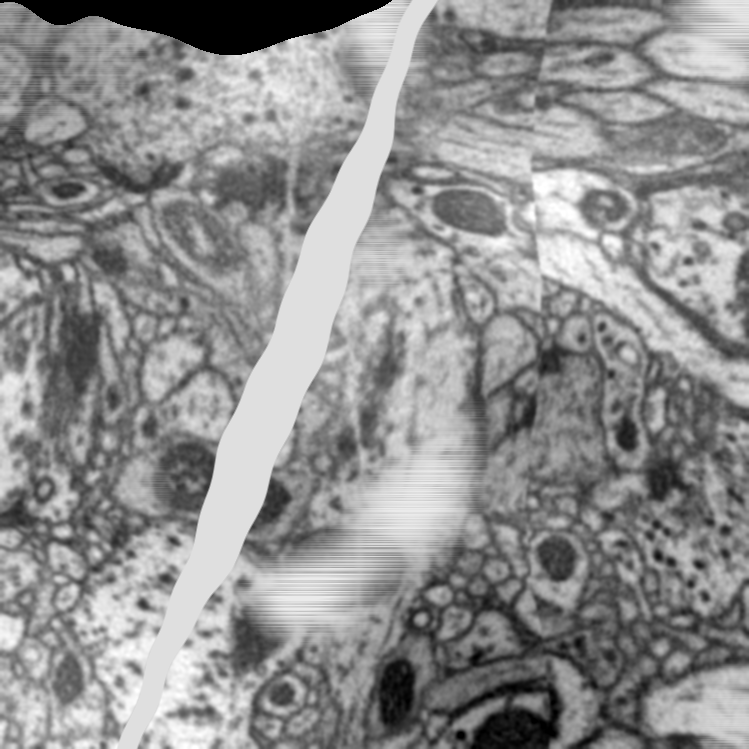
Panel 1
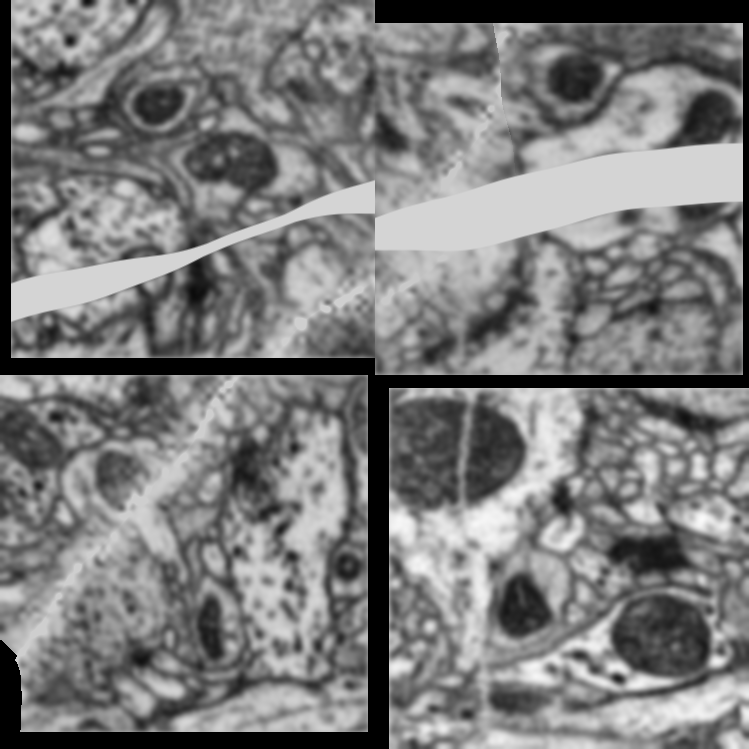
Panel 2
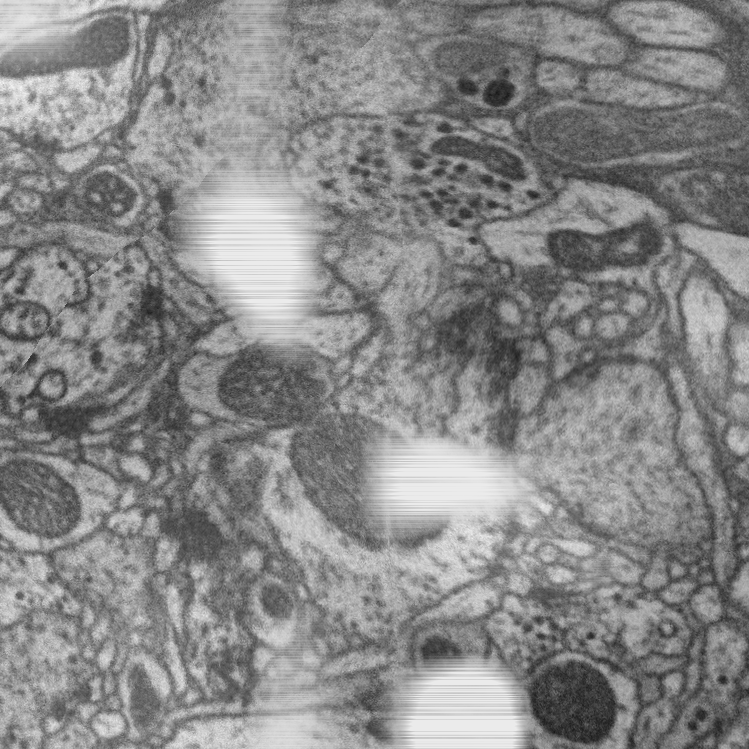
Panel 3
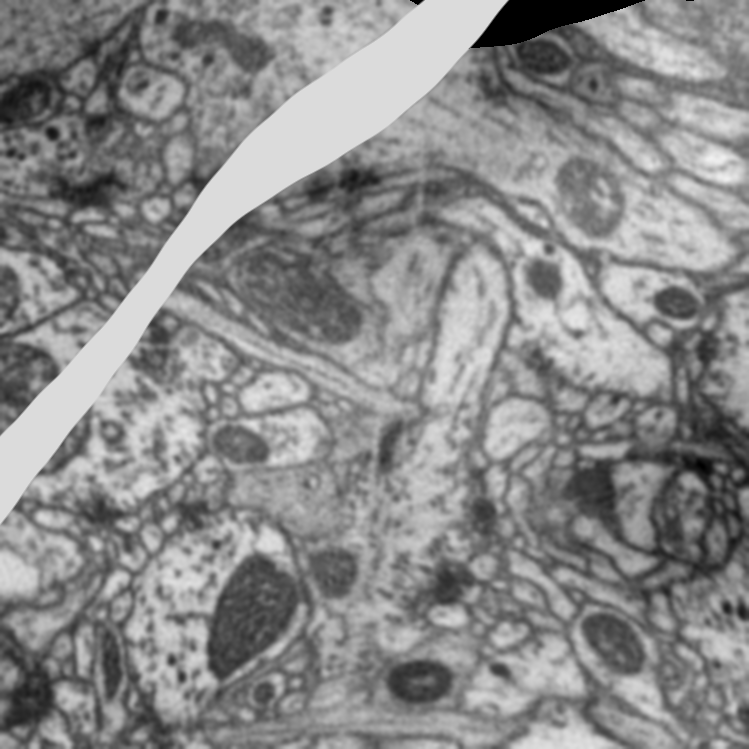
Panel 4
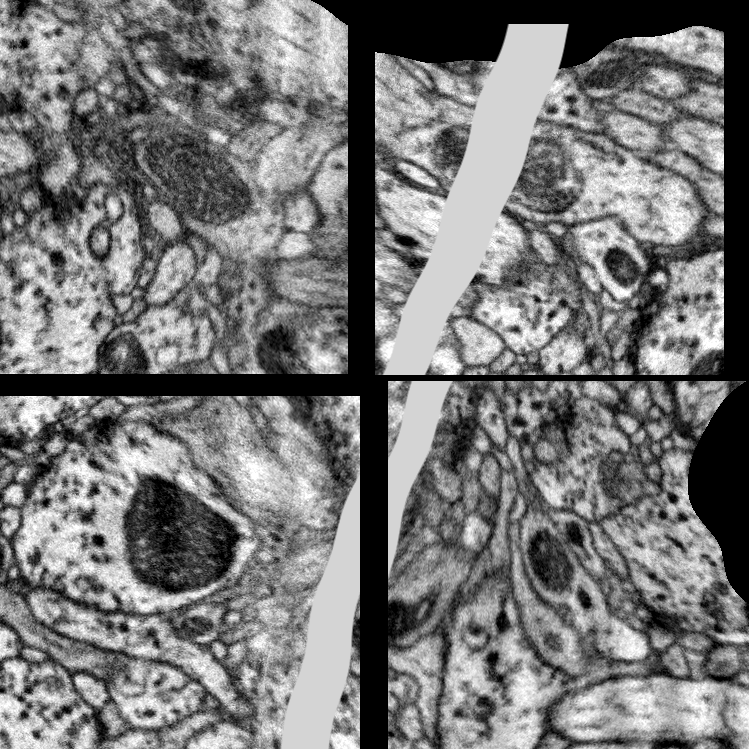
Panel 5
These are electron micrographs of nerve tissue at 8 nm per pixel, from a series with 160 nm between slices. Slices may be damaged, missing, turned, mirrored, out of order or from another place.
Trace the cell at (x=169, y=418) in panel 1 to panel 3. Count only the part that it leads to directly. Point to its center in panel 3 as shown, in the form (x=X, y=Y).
(x=332, y=335)

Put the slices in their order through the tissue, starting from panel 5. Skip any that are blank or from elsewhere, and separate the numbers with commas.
5, 4, 1, 2, 3

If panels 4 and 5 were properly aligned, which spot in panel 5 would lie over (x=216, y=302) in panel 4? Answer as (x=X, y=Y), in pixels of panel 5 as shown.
(x=126, y=191)

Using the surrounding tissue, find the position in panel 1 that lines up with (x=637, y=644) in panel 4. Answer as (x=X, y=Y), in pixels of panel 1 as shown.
(x=581, y=546)

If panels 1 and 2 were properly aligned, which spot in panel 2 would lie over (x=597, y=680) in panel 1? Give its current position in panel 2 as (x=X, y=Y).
(x=702, y=574)

